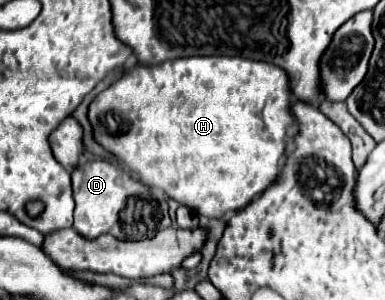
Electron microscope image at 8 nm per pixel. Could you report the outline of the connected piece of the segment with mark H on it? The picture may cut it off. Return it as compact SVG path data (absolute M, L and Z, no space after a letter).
M239 55L193 56L151 67L137 65L95 97L89 105L89 121L97 143L137 171L145 185L163 189L171 199L203 217L221 219L225 213L249 205L279 177L285 133L293 123L291 105L289 79L281 67Z

